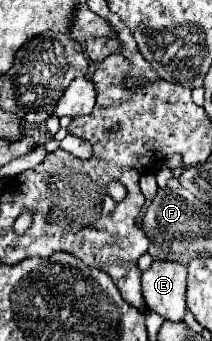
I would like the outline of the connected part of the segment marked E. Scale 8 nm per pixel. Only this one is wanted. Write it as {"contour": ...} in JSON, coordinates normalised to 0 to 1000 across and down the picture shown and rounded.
{"contour":[[[731,762],[703,792],[675,798],[675,874],[684,891],[759,921],[788,938],[863,938],[873,927],[873,821],[882,821],[882,786],[844,768],[797,768],[797,762]]]}

